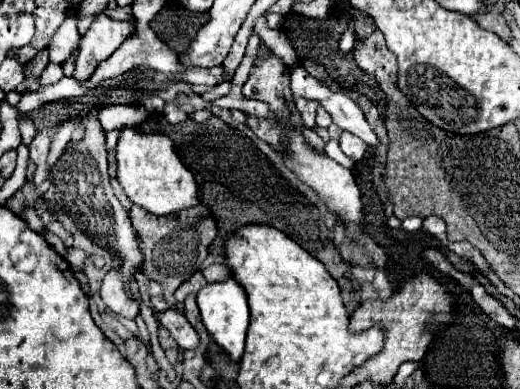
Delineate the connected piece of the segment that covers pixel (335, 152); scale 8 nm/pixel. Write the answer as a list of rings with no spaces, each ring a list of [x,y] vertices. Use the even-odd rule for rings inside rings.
[[[330,140],[324,148],[326,155],[347,169],[352,169],[355,163],[350,160],[339,147],[337,140]]]

